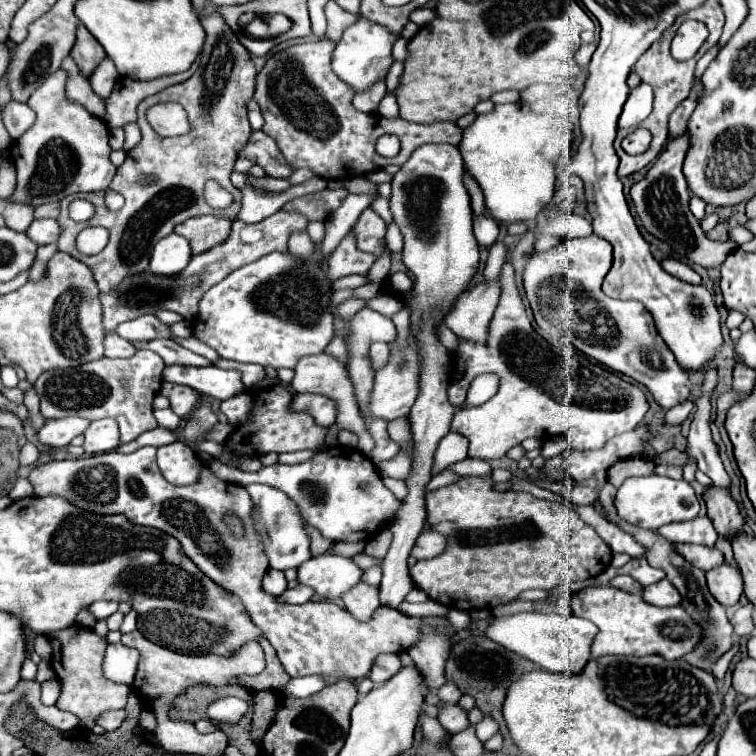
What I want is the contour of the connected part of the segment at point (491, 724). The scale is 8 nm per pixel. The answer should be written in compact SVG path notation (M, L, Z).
M484 716L478 724L476 724L476 736L480 742L486 742L490 736L494 736L498 732L498 724L494 718Z

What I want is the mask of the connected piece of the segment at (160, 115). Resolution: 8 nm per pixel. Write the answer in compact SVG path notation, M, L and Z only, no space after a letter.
M156 104L148 110L148 122L160 136L180 136L190 130L186 110L180 104Z

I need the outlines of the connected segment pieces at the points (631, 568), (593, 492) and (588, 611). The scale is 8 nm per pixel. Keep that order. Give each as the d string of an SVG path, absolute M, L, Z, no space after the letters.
M630 558L630 562L624 564L622 568L614 570L614 574L628 574L628 576L632 576L634 580L638 580L644 586L654 584L654 582L658 582L658 580L662 580L666 576L662 570L652 568L644 558Z
M576 484L574 490L570 492L568 500L576 502L576 504L594 504L598 500L600 488L592 488L592 486L584 486L584 484Z
M588 586L584 594L572 594L570 606L574 616L594 622L600 632L592 644L592 658L598 656L650 656L660 654L666 660L676 660L692 652L702 640L702 626L690 620L682 606L658 608L646 604L640 594L630 594L612 586Z

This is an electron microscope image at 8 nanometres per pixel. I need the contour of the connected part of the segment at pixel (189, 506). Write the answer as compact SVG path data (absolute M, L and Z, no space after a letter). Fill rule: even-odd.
M140 448L132 454L106 452L106 454L98 454L98 456L90 456L90 458L40 464L30 472L28 480L34 486L34 496L38 496L38 498L58 494L58 496L70 500L70 504L74 504L76 508L82 508L84 512L94 512L94 514L102 514L102 516L104 514L124 514L134 524L152 526L152 528L158 528L158 530L178 538L186 556L210 580L214 580L224 590L242 598L242 604L244 604L246 612L252 616L252 622L270 640L270 644L278 652L278 658L290 676L316 674L316 676L322 676L326 680L326 684L334 684L344 678L358 680L370 672L370 666L378 654L404 652L412 644L416 644L420 638L420 622L422 620L406 616L394 608L380 606L378 610L374 610L374 616L368 622L360 622L360 620L354 620L354 616L350 616L350 612L346 612L346 608L340 608L334 602L320 600L320 602L306 602L302 606L294 606L294 604L282 604L276 600L276 596L264 592L262 575L269 569L269 560L262 550L258 534L254 532L254 524L252 524L252 516L250 516L254 504L244 486L220 480L208 466L202 468L202 476L198 478L196 484L174 486L164 480L164 476L160 474L160 470L156 466L156 448ZM226 514L236 514L242 520L242 526L246 528L246 536L242 536L242 540L238 540L236 536L230 536L230 530L226 528L226 522L224 522Z

